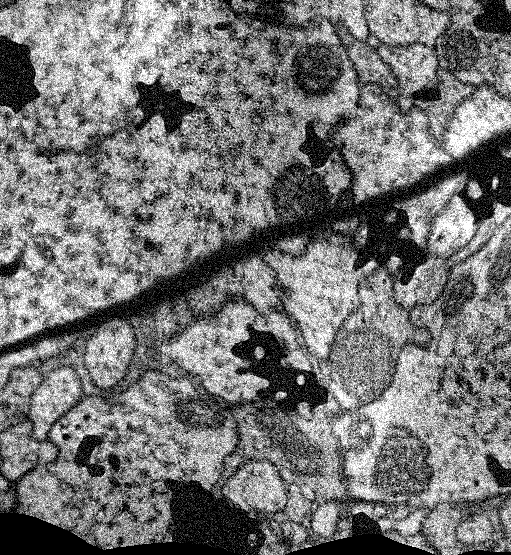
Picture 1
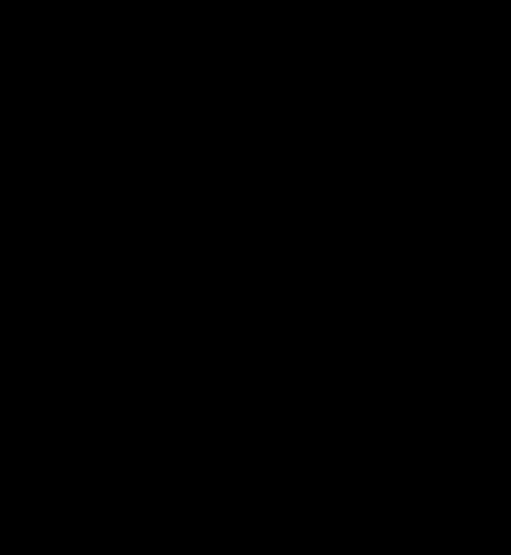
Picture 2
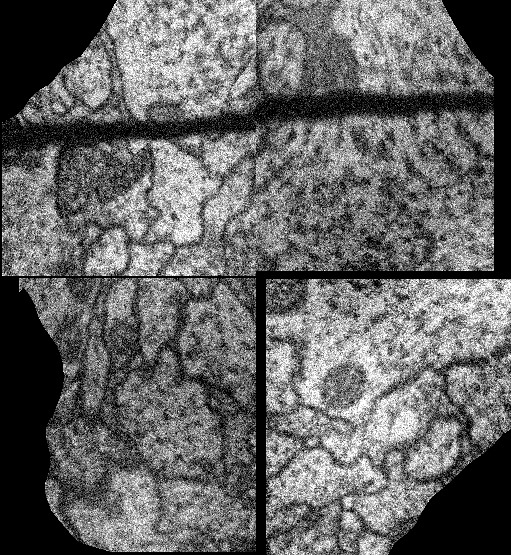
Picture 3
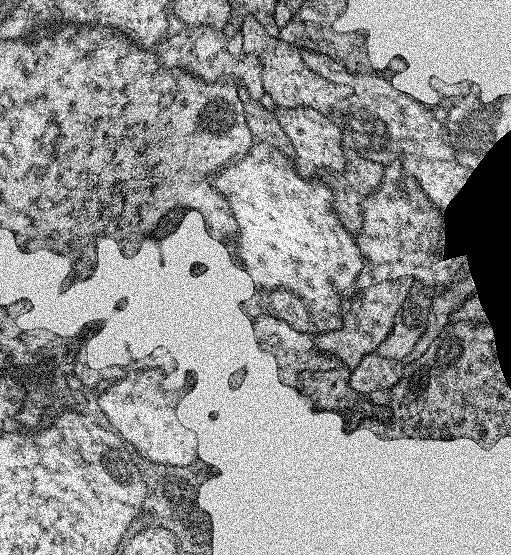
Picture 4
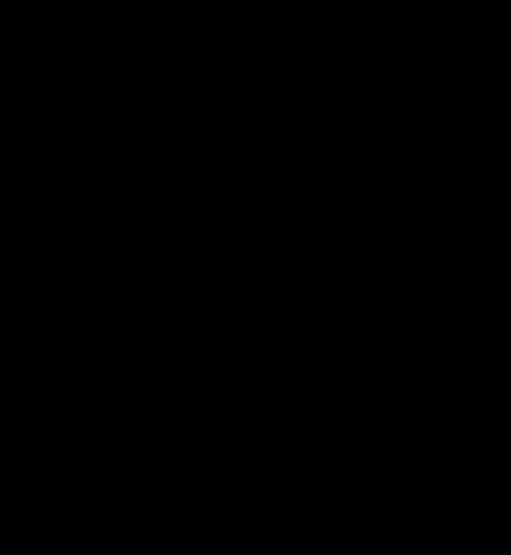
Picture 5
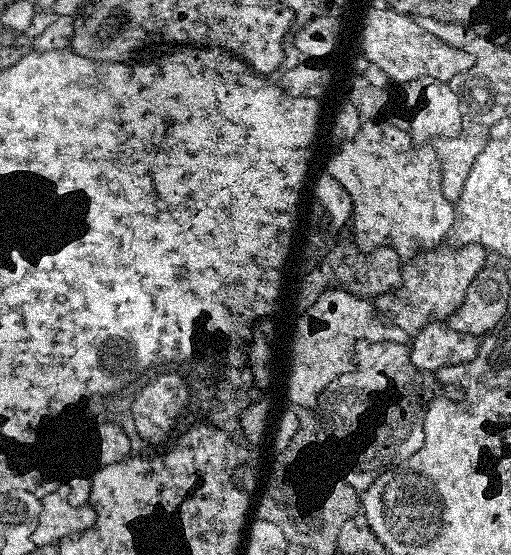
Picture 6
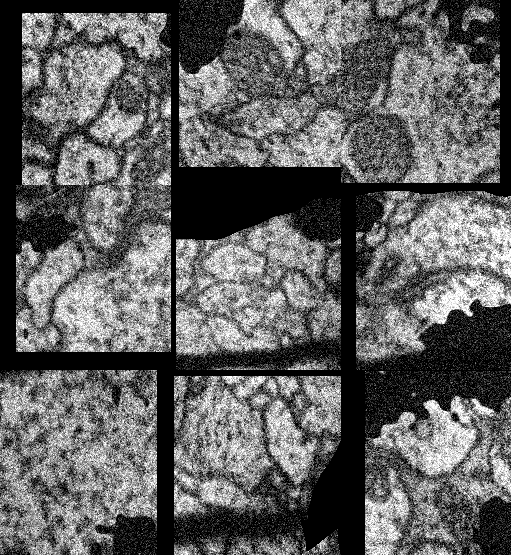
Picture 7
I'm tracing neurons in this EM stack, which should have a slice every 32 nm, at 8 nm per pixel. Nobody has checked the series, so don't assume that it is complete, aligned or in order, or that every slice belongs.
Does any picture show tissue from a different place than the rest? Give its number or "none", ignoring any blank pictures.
none

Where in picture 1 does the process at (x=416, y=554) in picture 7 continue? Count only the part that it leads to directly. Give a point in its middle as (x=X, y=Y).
(x=260, y=488)

